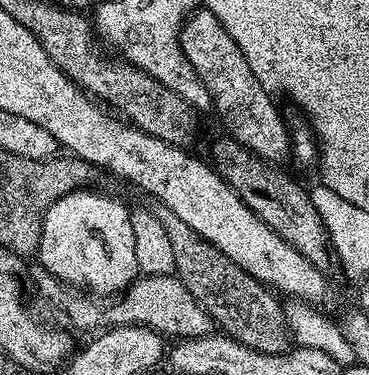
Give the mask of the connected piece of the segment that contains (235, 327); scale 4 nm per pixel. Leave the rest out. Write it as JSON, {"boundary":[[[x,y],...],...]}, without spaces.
{"boundary":[[[162,205],[154,208],[155,216],[165,225],[169,241],[173,241],[174,274],[193,293],[202,307],[211,314],[216,328],[231,339],[236,339],[249,349],[257,349],[266,355],[288,350],[292,342],[287,330],[287,313],[284,304],[278,303],[276,292],[265,283],[259,283],[241,265],[237,265],[225,253],[221,253],[205,237],[201,237],[177,213]]]}

